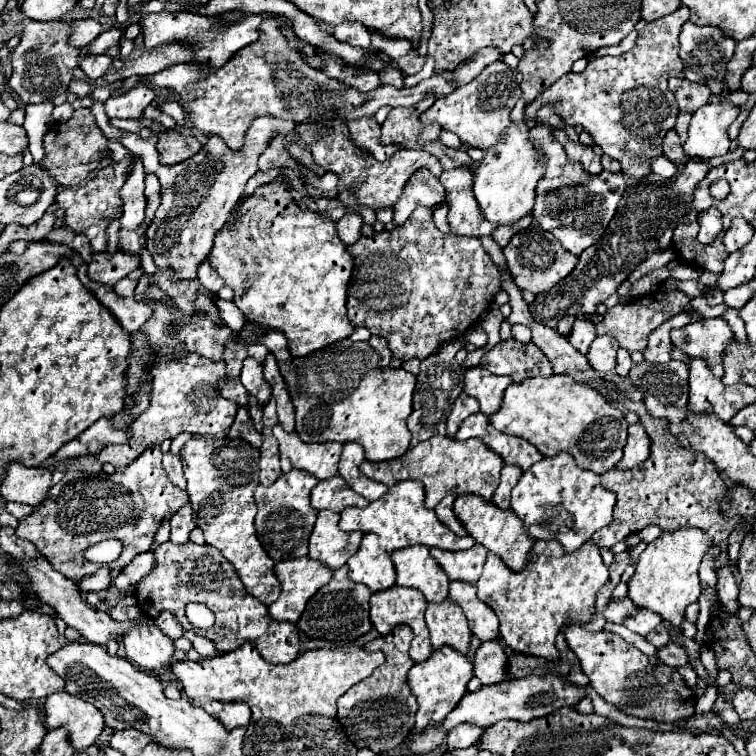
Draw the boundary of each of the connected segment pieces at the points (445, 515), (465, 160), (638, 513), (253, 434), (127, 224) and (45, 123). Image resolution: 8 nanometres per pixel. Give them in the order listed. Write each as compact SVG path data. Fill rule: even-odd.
M448 494L448 496L434 508L434 512L438 514L438 520L440 520L444 526L448 526L454 534L464 536L466 530L464 530L464 526L458 522L458 518L454 516L454 510L452 510L454 500L456 500L456 494Z
M432 142L432 144L426 146L426 152L434 154L434 156L442 162L444 170L452 170L452 168L460 168L460 166L464 166L464 168L476 172L474 162L472 162L470 156L466 154L466 150L452 150L452 148L446 148L442 142L436 142L436 144Z
M622 398L620 402L628 410L634 410L640 416L640 422L644 424L652 440L652 454L640 466L632 470L614 468L602 474L602 486L614 492L618 500L614 506L614 522L598 530L592 536L592 542L598 548L610 548L620 540L626 540L626 536L640 532L642 528L650 524L656 524L662 530L700 528L712 538L714 546L722 548L722 554L716 558L714 566L716 568L724 566L728 562L728 552L726 552L728 536L734 528L742 526L742 518L726 518L720 512L720 500L722 500L722 494L726 494L724 478L720 478L712 462L708 464L708 458L704 458L704 454L678 446L678 440L670 432L670 422L666 418L650 416L650 412L646 410L642 402L632 402L628 398Z
M244 406L238 408L238 414L234 418L234 424L230 426L228 430L228 436L230 438L242 438L242 440L248 440L252 446L260 448L262 446L262 436L254 430L254 424L248 416L248 410Z
M136 158L134 170L130 172L130 176L126 178L124 188L120 190L122 202L124 202L124 214L120 218L122 228L136 228L142 220L144 220L144 210L146 210L146 196L144 196L144 166L142 160Z
M52 102L28 104L26 106L26 120L24 120L22 126L28 132L28 138L30 138L30 148L28 150L30 150L30 154L32 154L32 158L34 158L36 164L44 158L42 138L52 128L52 124L54 124L52 110L54 110L54 104Z

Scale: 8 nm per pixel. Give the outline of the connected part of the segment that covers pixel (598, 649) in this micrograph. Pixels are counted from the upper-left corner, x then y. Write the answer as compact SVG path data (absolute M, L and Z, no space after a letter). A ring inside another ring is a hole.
M568 626L566 628L566 640L572 652L578 656L584 674L590 678L590 686L612 706L622 710L628 716L638 716L638 718L650 718L658 722L678 722L686 720L692 716L692 706L696 704L696 694L694 690L682 680L676 668L664 666L656 656L646 656L638 648L626 644L620 636L612 632L588 632L582 626Z

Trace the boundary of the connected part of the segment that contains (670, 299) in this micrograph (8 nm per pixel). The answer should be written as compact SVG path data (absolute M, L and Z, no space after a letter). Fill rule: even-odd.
M664 282L664 284L660 284L654 292L646 294L646 296L640 296L640 298L636 298L636 300L624 304L624 306L618 304L618 306L614 306L614 308L608 308L606 314L604 314L604 318L602 318L602 322L596 324L596 334L608 334L608 336L616 338L618 344L620 344L620 348L628 350L630 354L632 354L632 352L642 352L642 350L646 348L646 344L648 344L650 332L656 330L656 328L658 328L662 322L666 322L668 318L680 314L684 308L692 314L692 322L698 322L698 320L702 318L702 314L696 312L696 310L690 306L690 300L692 300L692 298L686 296L684 292L680 292L680 290L676 288L676 284Z

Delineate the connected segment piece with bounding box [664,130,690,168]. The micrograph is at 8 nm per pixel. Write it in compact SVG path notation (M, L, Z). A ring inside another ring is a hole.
M670 130L668 134L666 134L666 138L664 138L664 156L672 162L672 164L676 164L678 168L682 168L690 158L684 154L684 150L682 150L682 144L680 144L680 140L678 140L678 134L674 132L674 130Z

